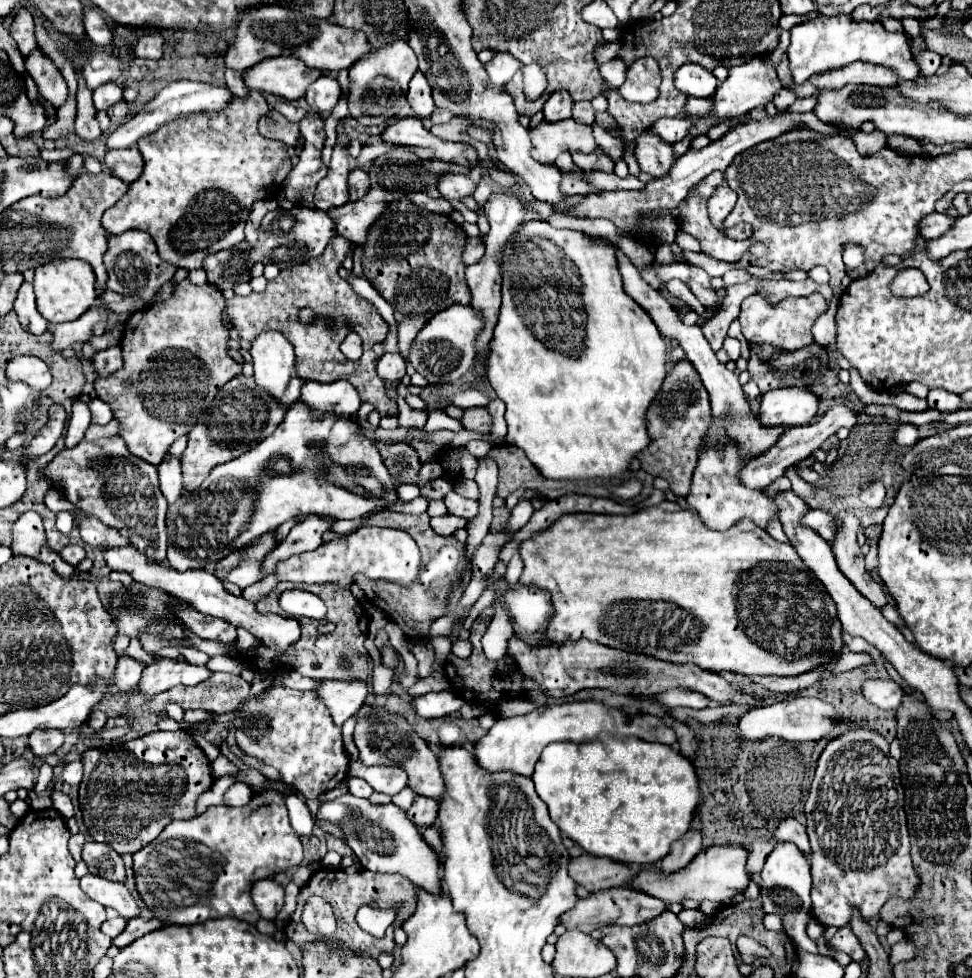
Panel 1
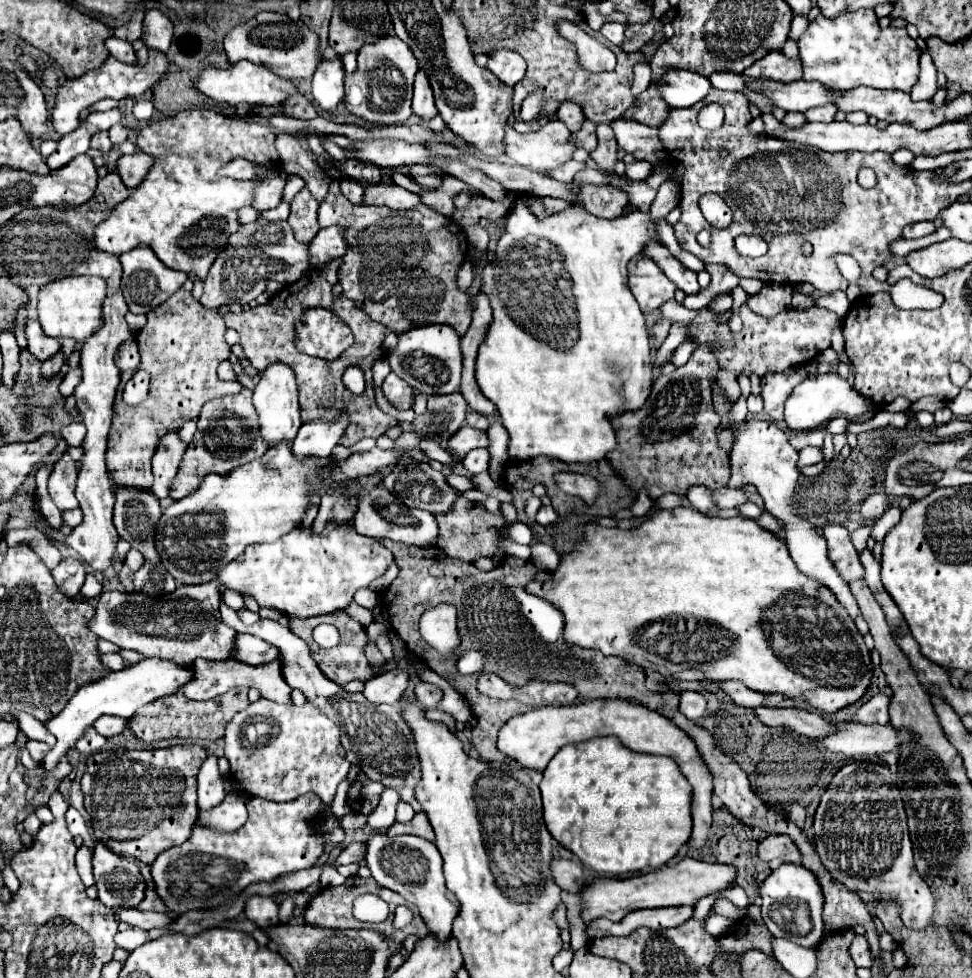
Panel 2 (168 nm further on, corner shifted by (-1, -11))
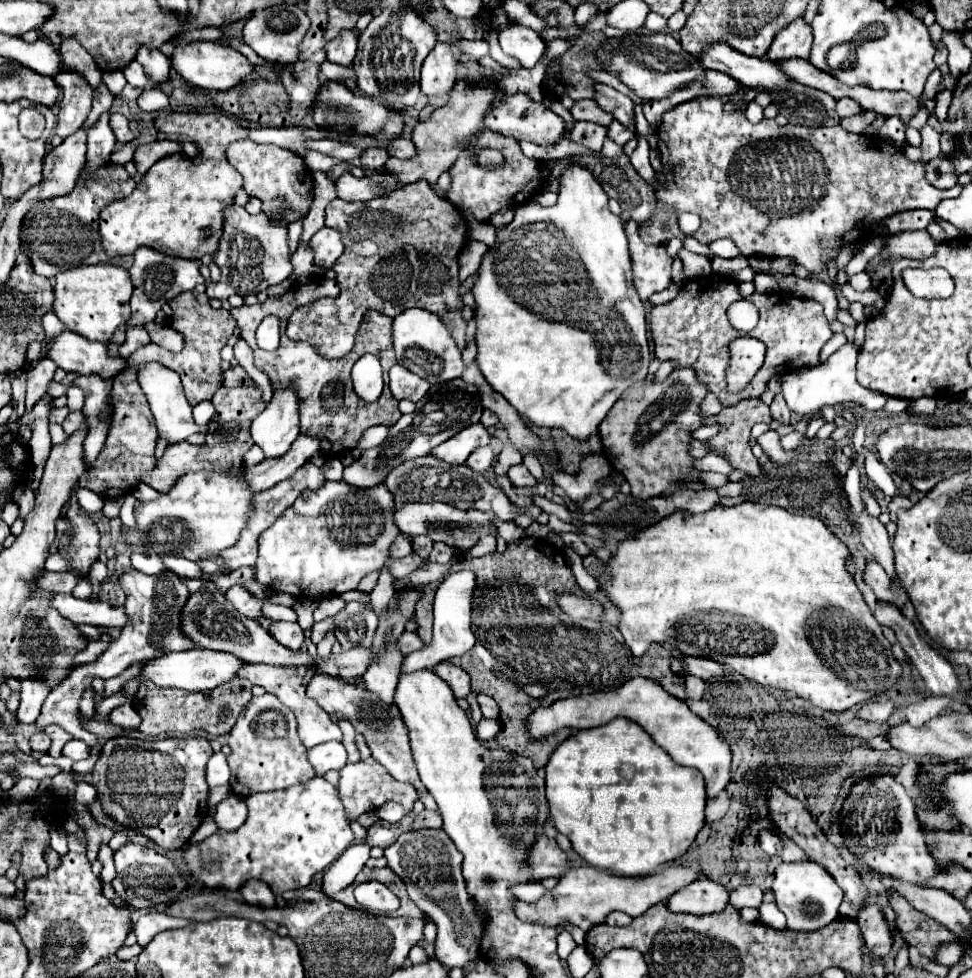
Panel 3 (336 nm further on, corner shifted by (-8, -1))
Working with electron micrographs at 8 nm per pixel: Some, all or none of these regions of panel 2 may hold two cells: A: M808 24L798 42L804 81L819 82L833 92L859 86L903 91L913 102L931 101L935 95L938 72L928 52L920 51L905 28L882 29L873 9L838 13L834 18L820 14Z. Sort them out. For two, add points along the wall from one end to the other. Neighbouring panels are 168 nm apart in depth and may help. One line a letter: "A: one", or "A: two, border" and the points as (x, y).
A: two, border (922, 53), (919, 58), (917, 82), (909, 91), (910, 93)

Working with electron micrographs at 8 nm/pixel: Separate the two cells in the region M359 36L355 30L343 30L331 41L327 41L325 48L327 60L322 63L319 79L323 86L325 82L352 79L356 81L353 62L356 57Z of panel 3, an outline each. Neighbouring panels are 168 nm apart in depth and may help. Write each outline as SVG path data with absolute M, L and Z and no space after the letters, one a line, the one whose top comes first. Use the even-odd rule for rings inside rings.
M355 29L343 30L334 39L327 41L325 48L328 61L342 67L353 66L358 39L359 36Z
M328 59L320 65L319 79L321 85L323 86L325 82L330 81L341 81L344 79L352 79L356 81L356 73L354 72L354 67L342 67L341 65L336 65L335 63L330 63Z

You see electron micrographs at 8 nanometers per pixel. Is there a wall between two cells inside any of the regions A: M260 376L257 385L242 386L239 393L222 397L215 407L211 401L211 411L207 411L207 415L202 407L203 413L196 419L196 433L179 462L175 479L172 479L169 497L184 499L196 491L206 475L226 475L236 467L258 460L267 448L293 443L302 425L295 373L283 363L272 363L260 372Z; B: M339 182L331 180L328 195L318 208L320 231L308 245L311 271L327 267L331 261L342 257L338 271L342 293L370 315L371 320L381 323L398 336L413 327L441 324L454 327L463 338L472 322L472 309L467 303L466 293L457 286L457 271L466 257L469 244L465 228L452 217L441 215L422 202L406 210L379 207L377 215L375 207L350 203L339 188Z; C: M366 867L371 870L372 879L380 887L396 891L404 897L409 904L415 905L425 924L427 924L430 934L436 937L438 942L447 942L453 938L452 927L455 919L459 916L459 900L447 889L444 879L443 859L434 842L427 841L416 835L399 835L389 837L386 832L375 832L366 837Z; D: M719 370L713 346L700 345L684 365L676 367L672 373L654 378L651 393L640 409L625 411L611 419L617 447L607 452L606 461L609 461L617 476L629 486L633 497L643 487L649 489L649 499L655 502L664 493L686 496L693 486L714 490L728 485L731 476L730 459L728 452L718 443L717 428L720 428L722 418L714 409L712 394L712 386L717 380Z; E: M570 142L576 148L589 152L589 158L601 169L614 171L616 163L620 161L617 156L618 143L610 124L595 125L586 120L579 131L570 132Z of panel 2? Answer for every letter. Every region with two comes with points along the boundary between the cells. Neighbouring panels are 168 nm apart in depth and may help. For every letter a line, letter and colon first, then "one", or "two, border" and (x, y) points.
A: two, border (252, 387), (251, 399), (256, 413), (259, 437), (268, 447)
B: two, border (320, 229), (332, 224), (340, 228), (346, 245), (342, 257)
C: one
D: one
E: two, border (596, 125), (595, 136), (597, 144), (589, 152)

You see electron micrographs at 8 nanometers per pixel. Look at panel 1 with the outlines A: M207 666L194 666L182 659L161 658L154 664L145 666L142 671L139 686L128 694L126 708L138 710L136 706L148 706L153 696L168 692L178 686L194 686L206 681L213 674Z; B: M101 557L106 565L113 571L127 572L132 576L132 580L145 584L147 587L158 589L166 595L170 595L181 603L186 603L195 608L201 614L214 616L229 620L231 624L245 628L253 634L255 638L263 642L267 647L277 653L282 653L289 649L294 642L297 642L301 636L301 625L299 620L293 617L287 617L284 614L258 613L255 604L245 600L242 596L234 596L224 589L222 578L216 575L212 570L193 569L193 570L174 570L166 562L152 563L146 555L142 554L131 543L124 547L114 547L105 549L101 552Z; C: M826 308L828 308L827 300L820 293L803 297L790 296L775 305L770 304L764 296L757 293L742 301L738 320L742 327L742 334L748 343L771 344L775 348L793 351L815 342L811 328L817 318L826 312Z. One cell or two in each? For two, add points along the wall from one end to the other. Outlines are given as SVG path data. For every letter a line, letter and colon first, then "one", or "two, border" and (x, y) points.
A: one
B: one
C: one

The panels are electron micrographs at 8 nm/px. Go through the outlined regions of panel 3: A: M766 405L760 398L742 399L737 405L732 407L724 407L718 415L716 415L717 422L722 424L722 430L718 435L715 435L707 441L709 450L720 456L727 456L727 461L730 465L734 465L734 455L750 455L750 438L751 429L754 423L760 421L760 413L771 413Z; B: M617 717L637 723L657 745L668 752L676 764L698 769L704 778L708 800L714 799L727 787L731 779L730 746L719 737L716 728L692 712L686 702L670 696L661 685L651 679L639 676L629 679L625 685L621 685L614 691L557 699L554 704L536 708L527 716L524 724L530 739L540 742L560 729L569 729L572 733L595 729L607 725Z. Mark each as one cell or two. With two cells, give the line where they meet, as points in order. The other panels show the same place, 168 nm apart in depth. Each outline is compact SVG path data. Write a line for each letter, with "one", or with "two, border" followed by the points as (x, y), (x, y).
A: one
B: one

